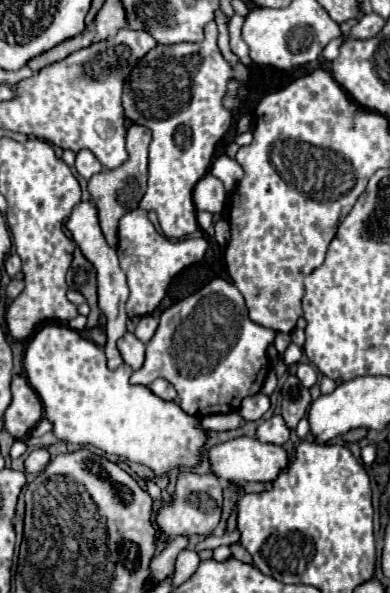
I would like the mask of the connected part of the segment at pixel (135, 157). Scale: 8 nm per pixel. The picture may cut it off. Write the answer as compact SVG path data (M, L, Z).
M132 123L128 127L128 135L126 135L126 151L128 151L128 159L110 171L100 171L96 173L90 181L88 181L88 189L92 195L92 201L98 207L98 215L100 215L100 225L102 225L102 233L108 241L110 247L116 247L118 243L118 221L122 215L126 215L128 211L136 209L140 199L142 199L142 191L146 191L146 177L148 177L148 145L152 139L151 131L142 125Z

